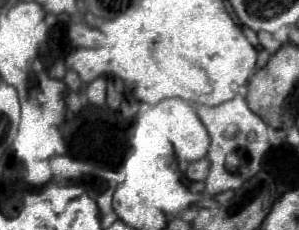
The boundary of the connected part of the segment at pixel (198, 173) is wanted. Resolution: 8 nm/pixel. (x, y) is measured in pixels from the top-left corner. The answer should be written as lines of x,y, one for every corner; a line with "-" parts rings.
207,157
189,163
189,167
185,171
187,179
191,179
191,181
203,181
207,177
207,173
209,173
209,161
207,161

